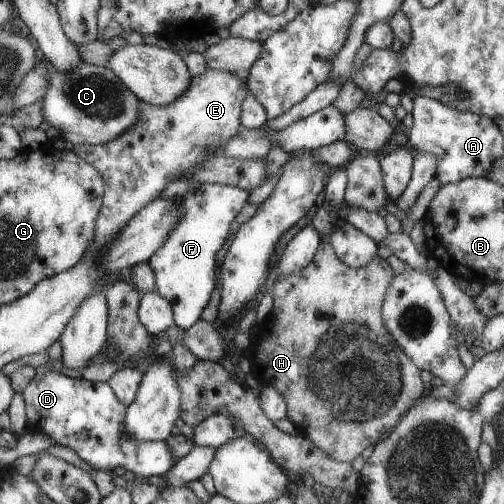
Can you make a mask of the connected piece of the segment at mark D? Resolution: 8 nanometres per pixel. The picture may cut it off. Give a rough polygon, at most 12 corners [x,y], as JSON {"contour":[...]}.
{"contour":[[34,366],[22,390],[29,432],[93,469],[162,476],[165,441],[121,434],[107,382]]}

